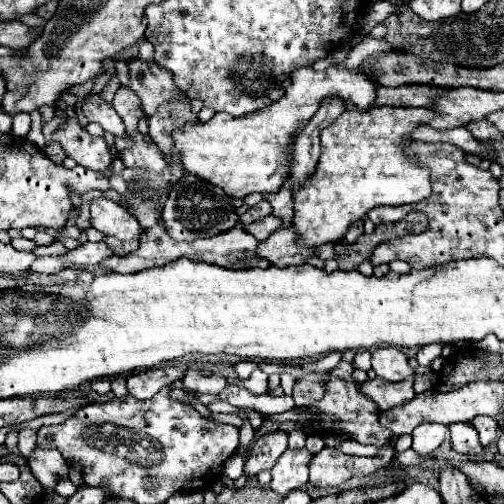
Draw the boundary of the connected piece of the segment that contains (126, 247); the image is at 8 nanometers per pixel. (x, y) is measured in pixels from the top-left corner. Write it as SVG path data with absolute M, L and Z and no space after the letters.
M105 238L105 244L111 244L111 252L117 256L127 256L131 252L135 252L139 248L139 240L131 240L131 242L121 242L117 238Z

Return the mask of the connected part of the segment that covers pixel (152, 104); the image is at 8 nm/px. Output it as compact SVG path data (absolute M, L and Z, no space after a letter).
M143 58L129 60L129 88L141 98L145 114L153 114L161 102L169 98L181 98L179 88L173 82L169 70L157 66L157 62L147 62Z

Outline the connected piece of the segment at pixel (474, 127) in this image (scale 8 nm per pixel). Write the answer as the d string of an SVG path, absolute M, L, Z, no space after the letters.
M485 120L469 122L465 128L473 134L473 138L477 138L481 142L485 142L485 140L499 140L501 138L501 132L491 122L485 122Z

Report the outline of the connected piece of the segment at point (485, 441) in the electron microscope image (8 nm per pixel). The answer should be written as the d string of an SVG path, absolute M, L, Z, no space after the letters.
M477 416L477 418L473 418L471 424L473 424L473 428L477 430L483 446L489 446L491 442L497 440L497 430L499 430L499 426L497 426L497 422L495 422L493 418L489 418L489 416Z

